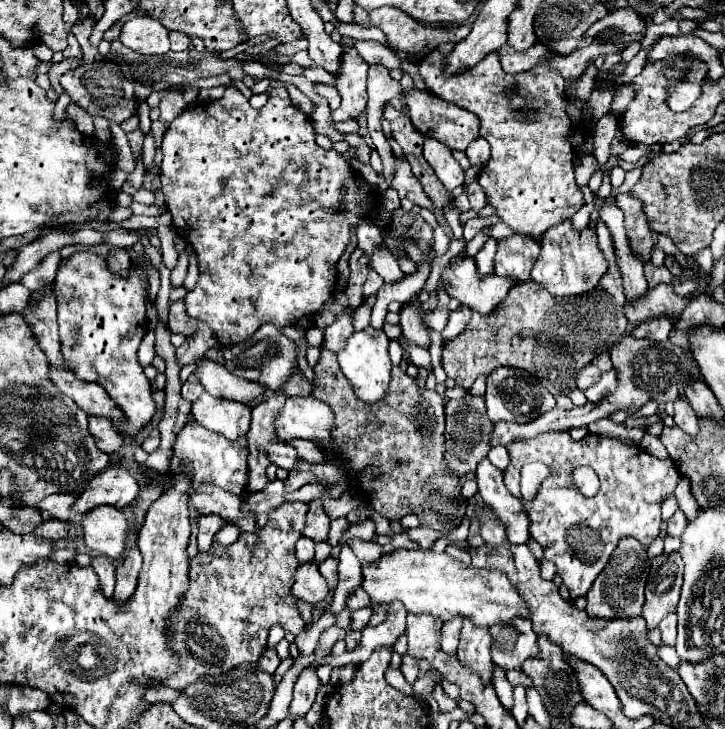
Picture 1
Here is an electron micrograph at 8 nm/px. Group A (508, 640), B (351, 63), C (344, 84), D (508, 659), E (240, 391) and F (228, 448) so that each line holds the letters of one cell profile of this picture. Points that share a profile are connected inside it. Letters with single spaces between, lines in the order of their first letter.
A D
B C
E
F

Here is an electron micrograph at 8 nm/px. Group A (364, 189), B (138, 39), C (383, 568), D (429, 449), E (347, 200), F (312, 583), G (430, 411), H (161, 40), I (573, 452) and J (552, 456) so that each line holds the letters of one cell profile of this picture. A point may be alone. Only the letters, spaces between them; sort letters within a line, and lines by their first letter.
A E
B H
C
D G
F
I J

